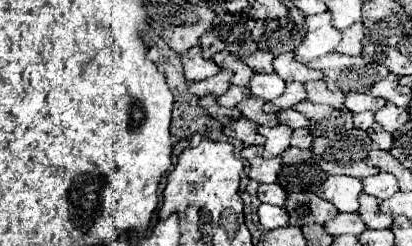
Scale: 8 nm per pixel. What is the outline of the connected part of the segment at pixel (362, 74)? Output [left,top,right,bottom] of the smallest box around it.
[307,52,389,94]

